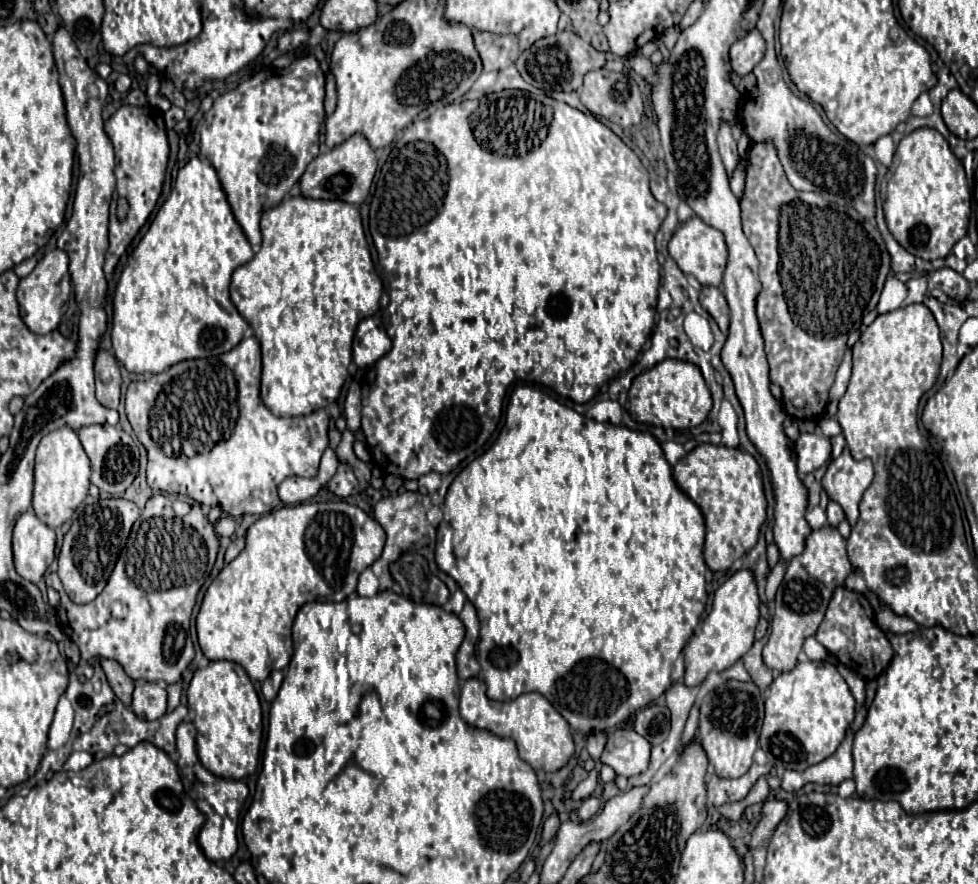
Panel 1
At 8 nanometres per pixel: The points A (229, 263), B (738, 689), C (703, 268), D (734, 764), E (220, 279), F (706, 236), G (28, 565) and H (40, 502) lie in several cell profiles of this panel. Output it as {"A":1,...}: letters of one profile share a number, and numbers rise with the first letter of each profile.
{"A":1,"B":2,"C":3,"D":2,"E":1,"F":3,"G":4,"H":5}

